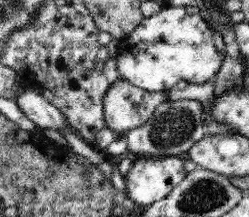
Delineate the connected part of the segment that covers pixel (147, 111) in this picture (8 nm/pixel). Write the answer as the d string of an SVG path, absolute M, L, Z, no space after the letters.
M117 78L104 97L104 118L107 127L115 133L116 137L126 136L130 131L139 129L152 118L159 104L166 103L168 93L169 91L147 92L132 86L122 78Z

